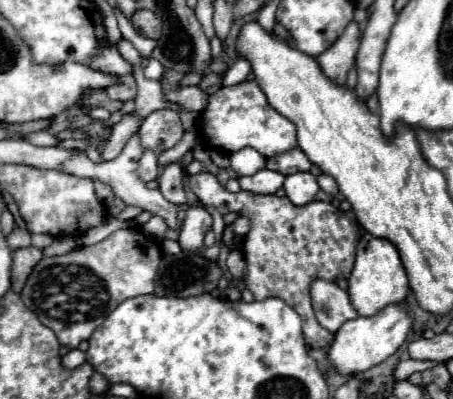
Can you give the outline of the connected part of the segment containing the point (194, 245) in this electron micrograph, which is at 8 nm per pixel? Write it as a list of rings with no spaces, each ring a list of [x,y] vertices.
[[[188,207],[186,219],[180,231],[180,247],[184,253],[196,253],[198,247],[204,247],[204,233],[212,227],[212,217],[202,207]]]

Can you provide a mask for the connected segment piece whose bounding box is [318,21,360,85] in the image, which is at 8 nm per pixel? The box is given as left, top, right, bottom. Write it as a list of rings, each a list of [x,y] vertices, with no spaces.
[[[352,21],[346,27],[346,31],[318,57],[324,75],[338,85],[344,85],[346,75],[354,65],[358,47],[360,47],[360,27],[358,23]]]

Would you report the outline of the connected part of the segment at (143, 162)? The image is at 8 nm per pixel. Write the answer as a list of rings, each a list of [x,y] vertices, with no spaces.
[[[144,149],[144,155],[138,163],[138,177],[142,181],[154,181],[158,175],[158,165],[156,165],[156,153],[152,153],[152,149]]]

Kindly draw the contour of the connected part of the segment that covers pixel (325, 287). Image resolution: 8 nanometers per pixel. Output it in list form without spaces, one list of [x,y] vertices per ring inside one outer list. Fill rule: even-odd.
[[[314,279],[310,285],[310,297],[318,323],[332,333],[336,333],[346,321],[358,317],[356,309],[350,305],[348,293],[334,281]]]

